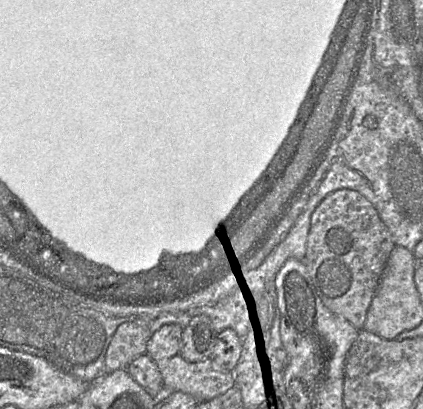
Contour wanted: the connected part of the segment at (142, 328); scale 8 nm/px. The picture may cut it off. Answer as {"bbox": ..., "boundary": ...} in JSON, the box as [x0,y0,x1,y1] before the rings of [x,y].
{"bbox":[105,321,152,374],"boundary":[[[145,321],[121,324],[111,340],[105,356],[105,374],[123,369],[139,356],[146,354],[152,332]]]}

